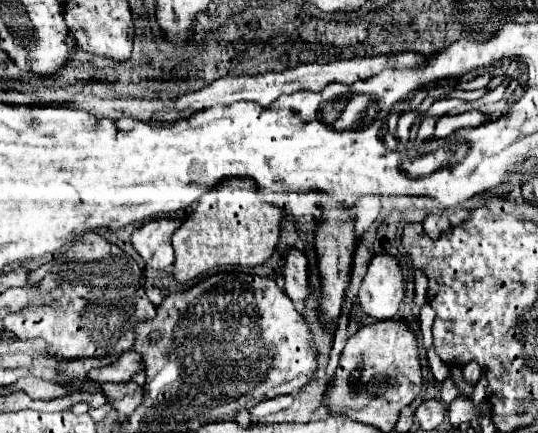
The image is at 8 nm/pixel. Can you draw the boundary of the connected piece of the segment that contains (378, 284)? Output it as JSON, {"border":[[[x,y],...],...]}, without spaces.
{"border":[[[380,255],[370,261],[358,299],[362,315],[372,321],[388,321],[396,317],[404,299],[404,279],[396,259]]]}

